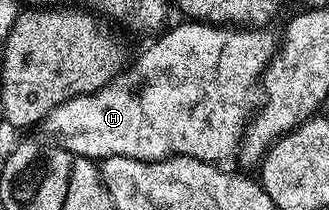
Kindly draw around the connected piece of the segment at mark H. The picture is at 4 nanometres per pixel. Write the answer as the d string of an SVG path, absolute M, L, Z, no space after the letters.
M189 20L188 25L176 25L161 32L156 41L132 66L116 74L106 87L81 97L72 97L54 107L50 124L60 133L59 148L68 149L79 157L103 159L122 155L143 161L158 161L163 157L193 157L213 163L224 160L240 145L249 120L248 100L252 88L257 88L262 74L278 45L260 27L221 27Z

